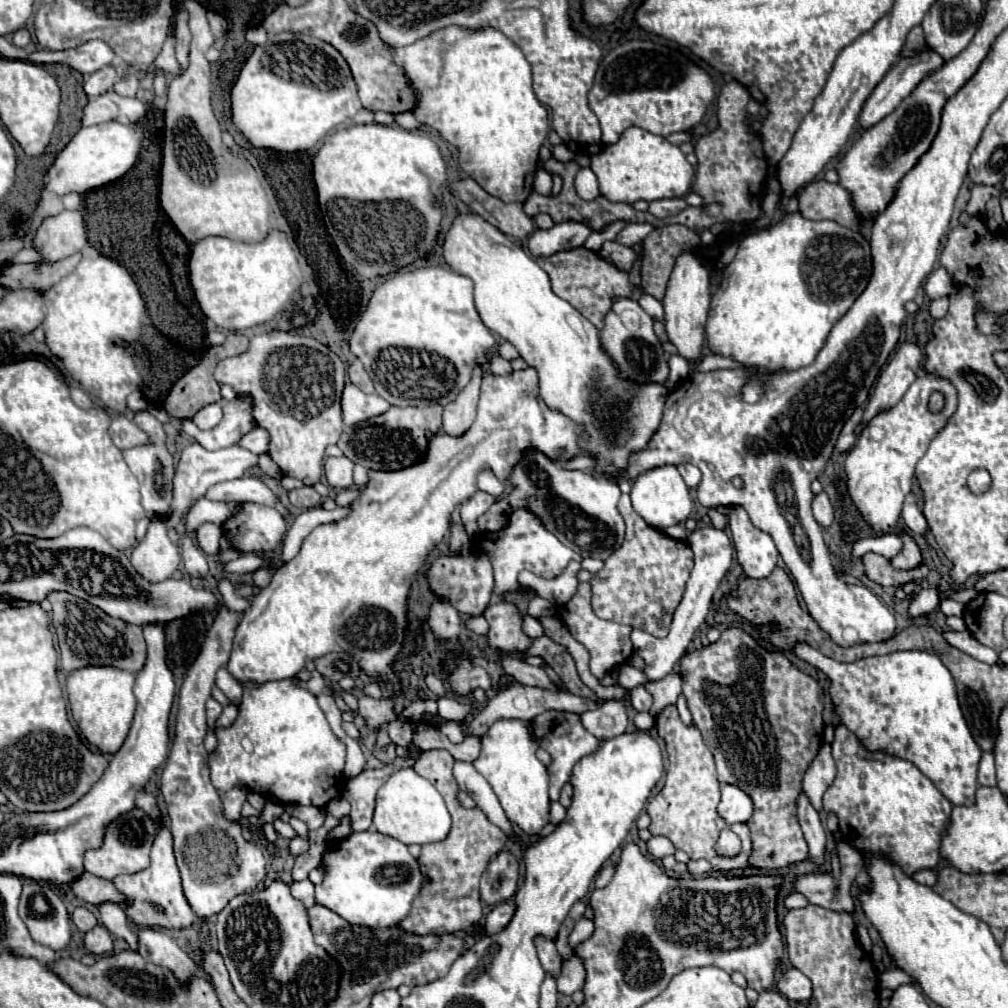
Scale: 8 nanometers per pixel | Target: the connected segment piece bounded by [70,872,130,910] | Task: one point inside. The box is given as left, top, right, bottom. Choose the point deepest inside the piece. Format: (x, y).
(90, 888)

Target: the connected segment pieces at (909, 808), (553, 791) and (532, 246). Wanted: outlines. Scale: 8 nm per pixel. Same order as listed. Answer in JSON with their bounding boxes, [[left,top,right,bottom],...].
[[824,724,952,876],[532,712,600,800],[528,222,592,258]]

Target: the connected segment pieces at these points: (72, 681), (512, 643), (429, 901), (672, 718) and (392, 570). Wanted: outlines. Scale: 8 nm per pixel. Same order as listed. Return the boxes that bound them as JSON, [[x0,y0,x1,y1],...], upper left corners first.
[[66,666,136,754],[484,602,532,652],[398,750,506,936],[648,706,752,872],[226,368,580,696]]

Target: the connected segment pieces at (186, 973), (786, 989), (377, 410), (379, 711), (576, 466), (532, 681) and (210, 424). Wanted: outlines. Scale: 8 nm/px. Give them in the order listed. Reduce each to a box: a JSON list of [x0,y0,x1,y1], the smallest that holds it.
[[136,928,196,982],[778,968,812,1002],[342,380,392,426],[358,696,398,728],[564,454,594,470],[500,654,558,691],[192,402,222,430]]

